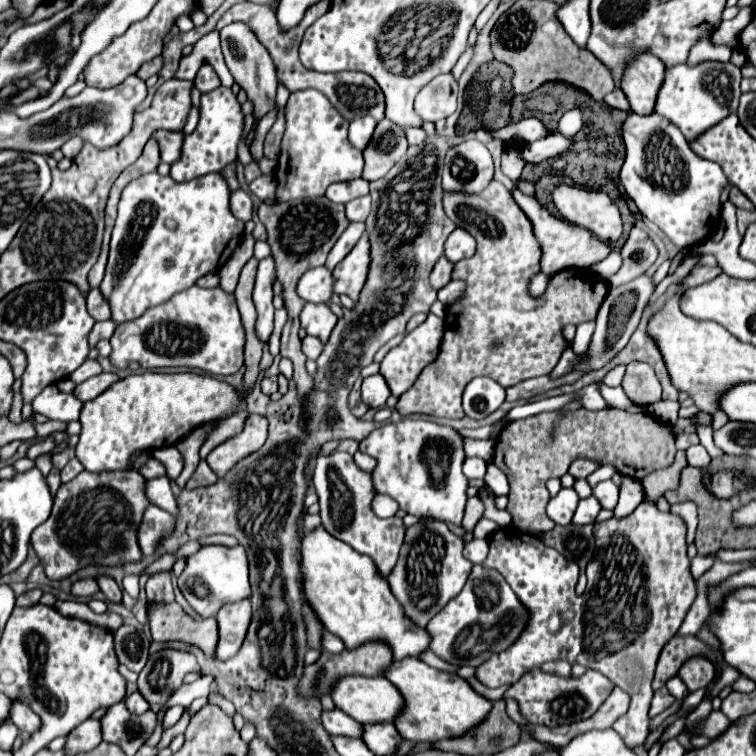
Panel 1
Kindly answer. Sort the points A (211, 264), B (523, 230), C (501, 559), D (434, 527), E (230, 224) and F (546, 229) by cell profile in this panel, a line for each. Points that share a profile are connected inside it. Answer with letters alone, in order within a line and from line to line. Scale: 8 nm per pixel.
A E
B
C
D
F

